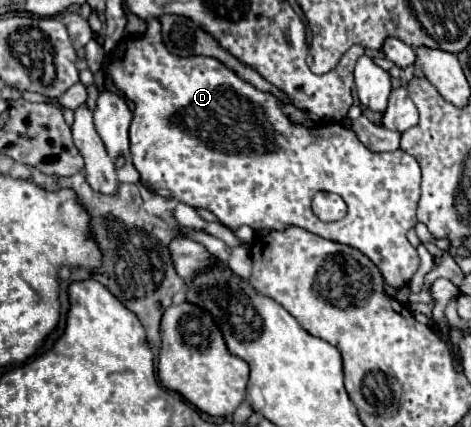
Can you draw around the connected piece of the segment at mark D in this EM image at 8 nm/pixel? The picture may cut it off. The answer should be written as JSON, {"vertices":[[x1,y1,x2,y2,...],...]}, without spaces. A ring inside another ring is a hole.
{"vertices":[[151,19,147,23,147,31,141,37,133,37,133,39,123,39,117,49,111,53,111,57,105,53,105,49,91,39,85,45,85,61,89,65,89,69,93,73,101,71,101,67,105,65,105,77,111,79,111,83,127,97,127,101,133,103,133,121,131,121,131,129,129,129,129,141,131,141,131,161,135,165,135,169,141,175,141,183,163,197,181,201,185,205,191,207,203,207,209,209,211,213,217,215,219,223,223,223,225,227,229,227,231,231,239,229,241,225,249,225,251,229,285,229,287,225,297,225,303,227,315,235,321,235,325,239,331,241,339,241,351,247,357,247,359,251,363,251,383,273,387,285,391,285,393,289,403,289,409,281,411,275,415,275,415,271,419,269,419,255,417,249,407,241,407,231,413,227,413,219,415,219,415,209,420,198,420,182,421,182,421,169,417,159,405,151,391,151,391,153,375,153,371,149,367,149,355,131,343,127,341,123,319,123,315,127,305,127,299,123,293,123,289,119,289,115,283,111,281,101,271,95,271,93,263,93,257,87,253,87,249,81,241,79,235,71,231,71,229,67,225,67,221,61,213,59,213,57,203,57,203,55,189,55,189,57,177,57,173,55,165,43,163,43,163,35,161,35,161,23,157,19],[319,191,333,191,339,193,341,199,349,205,347,215,341,221,333,221,333,223,323,223,319,221,319,217,313,213,311,209,311,201]]}

